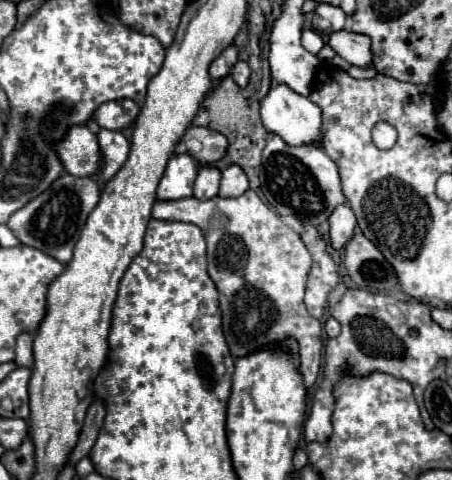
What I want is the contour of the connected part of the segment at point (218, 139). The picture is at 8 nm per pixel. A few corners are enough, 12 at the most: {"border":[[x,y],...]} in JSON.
{"border":[[189,127],[177,153],[201,165],[227,155],[227,137],[207,127]]}

